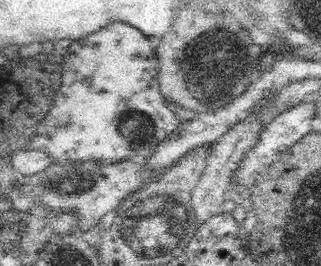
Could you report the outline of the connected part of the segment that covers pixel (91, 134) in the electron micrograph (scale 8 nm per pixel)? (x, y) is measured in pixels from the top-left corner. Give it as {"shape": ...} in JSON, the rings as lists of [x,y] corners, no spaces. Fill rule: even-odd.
{"shape":[[[112,22],[94,34],[76,40],[67,54],[70,56],[64,56],[62,84],[54,106],[47,112],[46,118],[38,122],[36,136],[26,148],[40,148],[56,163],[80,163],[82,166],[124,159],[144,160],[161,140],[178,128],[180,119],[174,120],[176,116],[172,108],[158,90],[158,55],[150,46],[150,38],[138,28],[126,22]]]}

